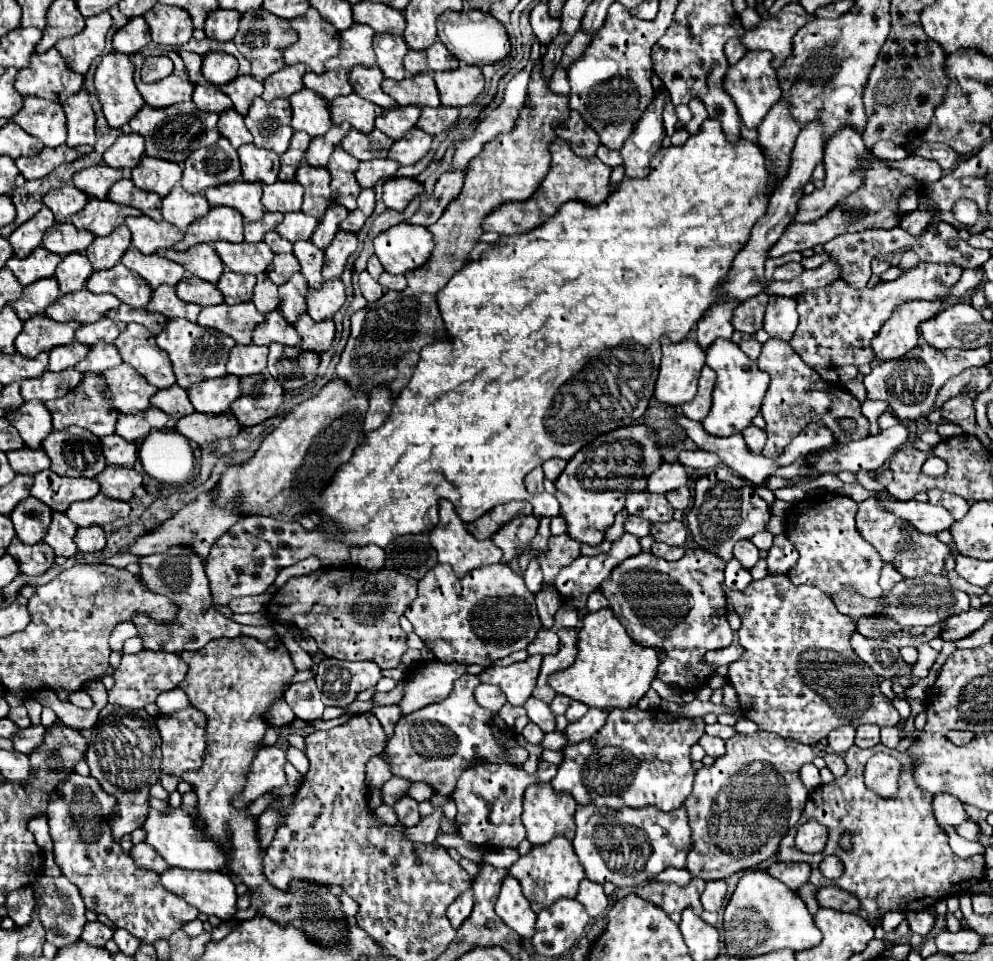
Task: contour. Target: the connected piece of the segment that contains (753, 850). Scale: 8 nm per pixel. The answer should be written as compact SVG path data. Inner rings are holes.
M771 732L735 734L727 740L727 754L695 774L693 792L683 804L689 812L695 842L687 862L687 870L693 876L707 882L723 880L735 872L753 870L775 856L781 836L797 824L805 806L799 770L813 760L813 750L803 748L815 746L785 740ZM751 748L763 748L755 762L751 762Z

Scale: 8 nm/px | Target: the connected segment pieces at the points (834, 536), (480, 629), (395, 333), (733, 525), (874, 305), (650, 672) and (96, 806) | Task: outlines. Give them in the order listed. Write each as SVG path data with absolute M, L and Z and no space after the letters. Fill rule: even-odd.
M835 492L807 496L789 508L785 516L785 536L799 552L797 564L789 570L789 580L793 584L809 584L829 596L845 586L857 588L867 598L877 598L883 594L879 586L883 560L879 552L857 532L855 514L857 502Z
M437 564L429 570L417 588L417 598L405 610L407 620L413 624L415 634L425 642L425 646L435 654L441 662L459 662L459 664L479 664L483 668L493 662L517 652L525 650L529 642L541 630L541 620L535 608L535 596L527 590L523 578L515 574L507 564L491 564L481 566L469 572L465 578L453 576L453 570L445 564Z
M539 58L539 62L533 66L533 72L531 72L525 106L519 112L513 130L507 134L495 136L493 140L489 140L483 146L483 150L469 162L469 170L465 172L465 180L463 180L463 188L461 188L459 196L445 208L443 216L433 226L427 228L435 240L435 248L433 248L429 260L421 268L415 268L409 274L405 274L407 288L403 292L387 292L381 300L367 304L369 308L363 308L359 312L351 314L351 334L349 334L349 340L341 354L341 360L337 364L339 378L349 382L353 388L363 388L367 392L379 384L389 384L393 394L401 392L401 388L411 380L411 374L415 370L415 362L419 360L421 348L443 336L443 322L441 322L441 314L437 308L437 296L435 296L437 290L441 290L451 280L451 276L457 270L461 270L463 264L467 264L467 254L479 242L479 236L483 234L481 220L495 206L505 204L505 202L521 202L521 200L527 200L529 196L533 196L533 192L537 190L539 182L545 178L549 164L551 164L549 142L555 138L555 128L567 118L569 118L567 96L551 92L549 82L541 76L541 58Z
M715 468L703 478L697 478L695 502L693 508L687 510L685 518L693 542L699 548L715 554L723 562L729 562L733 558L733 546L739 540L751 540L753 534L763 532L765 524L771 518L771 512L769 504L753 492L747 480L735 476L729 468Z
M919 262L911 270L905 270L897 280L881 282L875 288L863 288L861 292L845 288L845 284L837 284L837 280L825 288L805 292L797 298L799 326L789 344L809 366L839 368L845 364L871 364L875 360L871 340L891 316L893 308L909 300L937 300L939 296L947 296L961 272L963 270L957 264Z
M603 608L583 618L583 628L579 630L577 660L573 666L551 674L549 686L557 694L583 702L589 708L633 708L655 680L657 664L657 652L653 652L653 648L637 648L637 644L629 640L625 628L613 616L613 612L609 608Z
M73 774L59 784L47 810L55 864L61 874L81 890L87 910L105 914L117 928L125 928L141 942L155 944L167 940L173 932L181 930L185 922L195 920L199 912L173 892L167 892L155 870L139 868L131 854L121 850L121 844L115 842L109 826L111 816L117 814L115 808L117 800L109 796L93 776L85 778ZM77 806L79 816L73 816Z

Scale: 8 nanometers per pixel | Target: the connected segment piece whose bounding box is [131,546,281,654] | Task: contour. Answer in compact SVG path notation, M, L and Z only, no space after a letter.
M173 546L167 552L161 554L151 554L139 560L141 566L141 582L155 594L165 594L171 598L173 604L177 604L177 614L171 624L163 624L159 620L153 620L145 612L135 612L133 614L133 624L139 632L139 638L143 640L145 650L153 652L197 652L201 650L207 642L215 638L237 638L237 636L253 636L261 640L267 648L277 648L281 644L281 638L273 630L273 626L241 626L235 624L233 620L225 618L219 614L213 604L211 604L211 594L209 594L209 580L203 570L203 558L195 552L191 552L187 546Z

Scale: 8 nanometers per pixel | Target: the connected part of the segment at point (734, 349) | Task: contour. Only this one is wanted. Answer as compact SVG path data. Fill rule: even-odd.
M715 340L713 348L707 352L707 366L717 372L717 382L713 390L711 412L701 422L703 430L711 436L731 436L745 430L759 414L763 396L769 386L769 376L765 376L765 372L761 372L753 360L741 354L741 348L731 340Z

